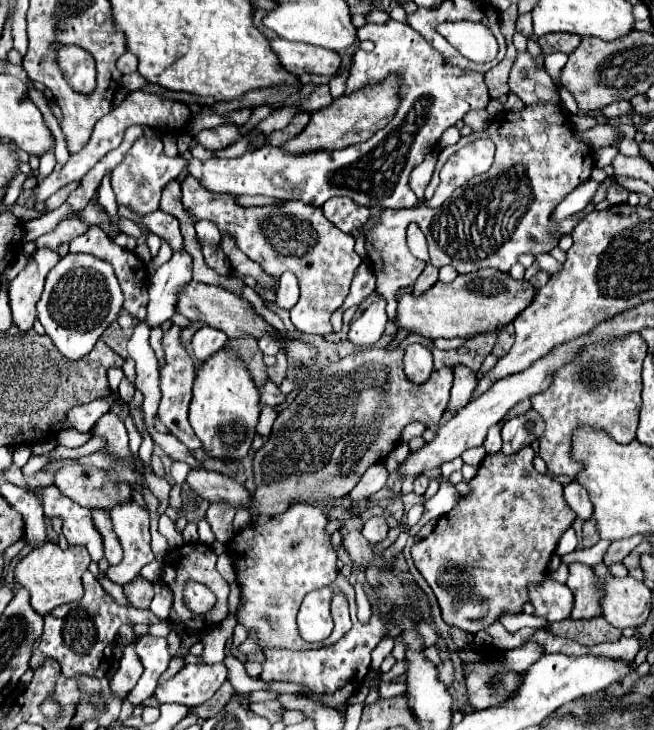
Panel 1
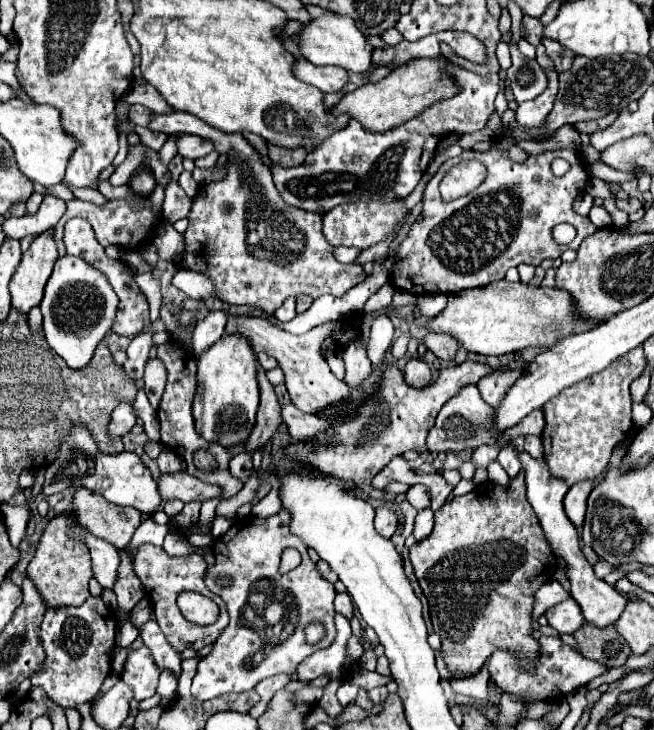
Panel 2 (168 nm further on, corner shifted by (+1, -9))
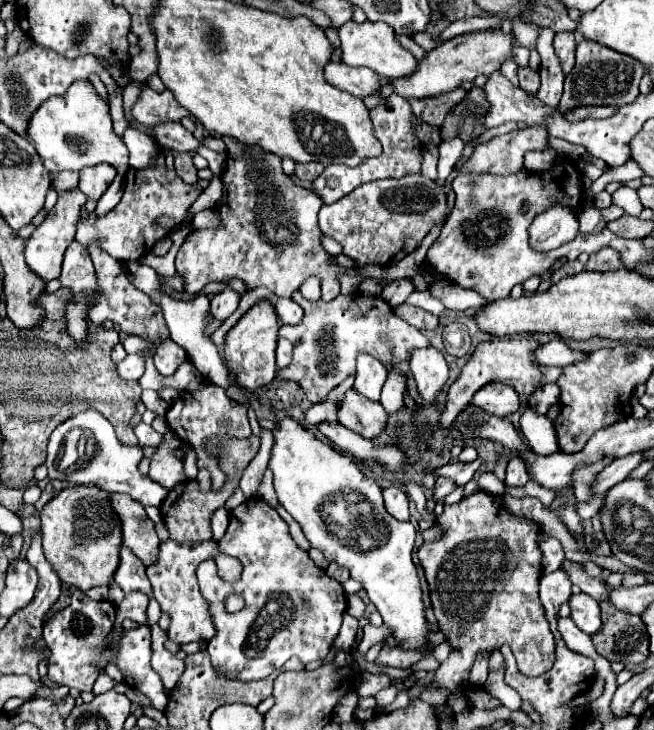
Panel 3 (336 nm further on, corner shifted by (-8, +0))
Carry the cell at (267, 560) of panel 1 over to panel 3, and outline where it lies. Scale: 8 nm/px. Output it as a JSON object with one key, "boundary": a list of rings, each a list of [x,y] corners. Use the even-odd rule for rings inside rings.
{"boundary":[[[252,497],[244,501],[230,513],[230,525],[226,535],[218,541],[218,551],[230,557],[240,559],[244,565],[242,579],[234,585],[224,583],[216,573],[214,559],[208,559],[198,565],[198,583],[204,599],[210,603],[212,619],[216,623],[216,637],[208,641],[206,649],[210,653],[212,667],[218,675],[226,675],[226,679],[240,681],[256,681],[278,671],[290,657],[298,657],[302,663],[324,659],[330,651],[332,639],[340,631],[342,613],[346,611],[346,595],[338,581],[326,575],[310,557],[308,551],[302,551],[288,533],[286,521],[272,509],[264,499]],[[230,593],[238,593],[244,597],[246,605],[238,613],[224,611],[224,599]]]}

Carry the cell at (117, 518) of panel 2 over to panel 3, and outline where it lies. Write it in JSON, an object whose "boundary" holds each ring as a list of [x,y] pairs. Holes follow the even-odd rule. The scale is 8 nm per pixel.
{"boundary":[[[110,495],[110,503],[122,523],[122,543],[132,549],[142,563],[154,563],[160,539],[154,531],[154,523],[144,511],[144,505],[128,499],[128,495]]]}

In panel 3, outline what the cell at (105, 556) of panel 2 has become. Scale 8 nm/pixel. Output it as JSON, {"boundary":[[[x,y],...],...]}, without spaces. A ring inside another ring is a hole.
{"boundary":[[[120,545],[120,565],[116,569],[114,581],[122,587],[124,593],[130,593],[130,591],[142,591],[146,595],[152,593],[144,563],[122,545]]]}

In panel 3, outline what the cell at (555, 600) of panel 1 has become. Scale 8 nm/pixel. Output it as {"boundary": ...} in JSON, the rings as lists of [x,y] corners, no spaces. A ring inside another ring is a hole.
{"boundary":[[[578,593],[578,595],[572,595],[568,599],[568,605],[570,605],[570,619],[588,635],[596,633],[600,629],[600,607],[598,607],[598,601],[592,599],[590,595],[586,593]]]}

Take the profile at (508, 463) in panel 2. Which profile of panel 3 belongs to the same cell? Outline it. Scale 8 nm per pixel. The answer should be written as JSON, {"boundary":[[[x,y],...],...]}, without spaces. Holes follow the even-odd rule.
{"boundary":[[[512,457],[506,469],[506,485],[526,485],[530,481],[526,465],[520,457]]]}

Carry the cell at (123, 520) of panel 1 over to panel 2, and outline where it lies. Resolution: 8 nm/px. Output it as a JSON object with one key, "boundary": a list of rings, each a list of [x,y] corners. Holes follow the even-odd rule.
{"boundary":[[[145,544],[137,550],[135,554],[135,560],[133,560],[133,570],[135,574],[139,576],[139,580],[143,582],[143,588],[151,600],[151,606],[153,606],[153,612],[155,612],[155,620],[157,624],[161,626],[167,642],[177,650],[177,652],[183,652],[187,648],[195,648],[195,650],[201,650],[209,644],[213,644],[217,640],[217,636],[223,632],[223,628],[227,626],[227,608],[223,604],[223,600],[219,600],[215,594],[211,594],[207,590],[207,586],[203,584],[203,572],[205,572],[207,564],[205,560],[199,556],[199,554],[189,554],[189,556],[169,556],[163,548],[157,548],[157,546],[151,546],[151,544]],[[181,592],[199,592],[211,600],[215,600],[215,604],[219,606],[219,618],[217,622],[213,624],[207,624],[207,626],[199,626],[199,624],[193,624],[189,620],[183,618],[183,614],[179,612],[177,608],[177,596]]]}

